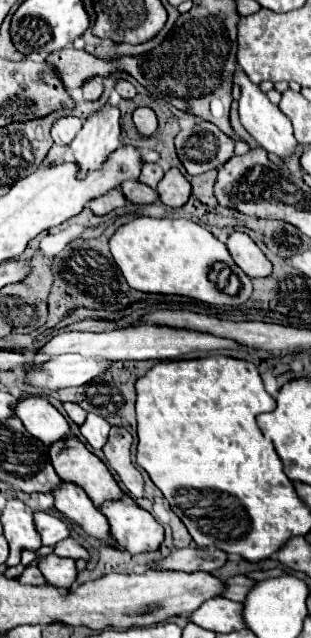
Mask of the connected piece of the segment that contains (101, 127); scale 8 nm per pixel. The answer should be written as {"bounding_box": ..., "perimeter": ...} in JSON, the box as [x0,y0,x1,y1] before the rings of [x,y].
{"bounding_box":[70,105,120,177],"perimeter":[[[104,105],[86,117],[82,129],[70,143],[74,161],[80,165],[80,177],[90,169],[98,169],[104,157],[120,145],[120,109],[116,105]]]}

